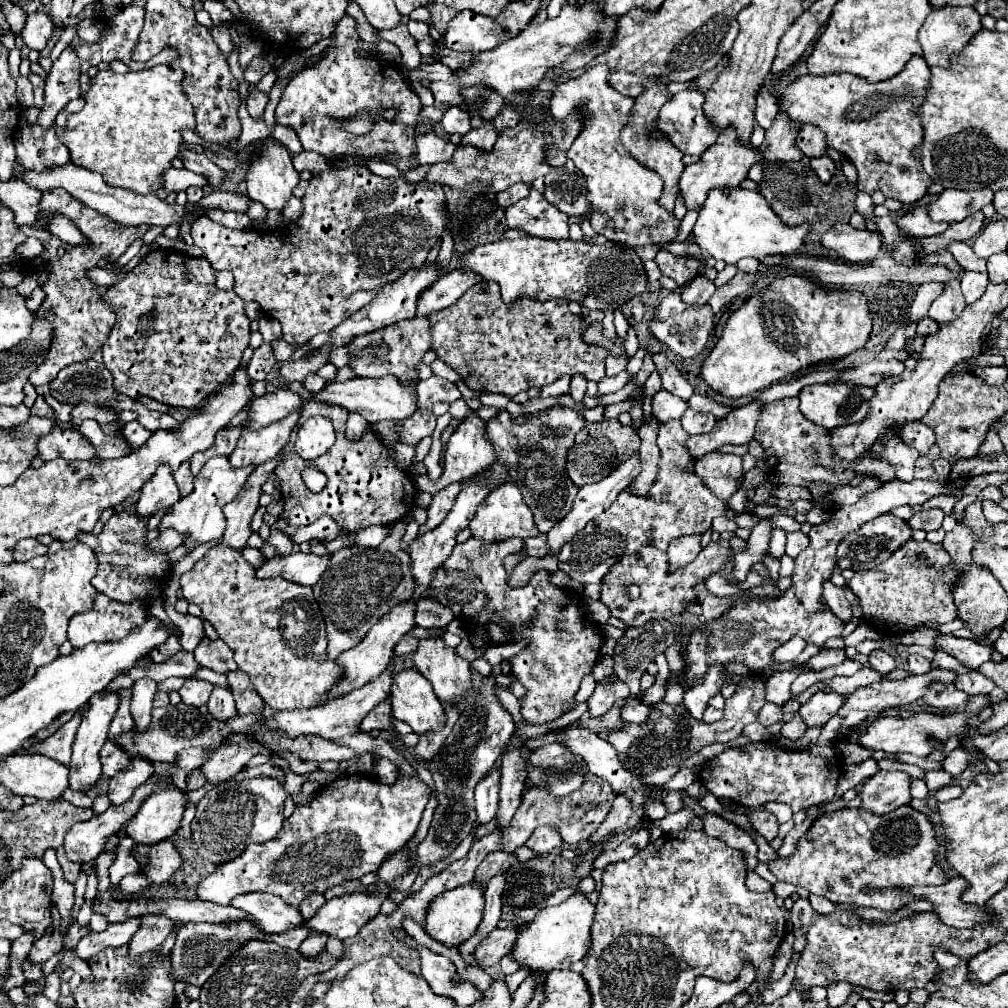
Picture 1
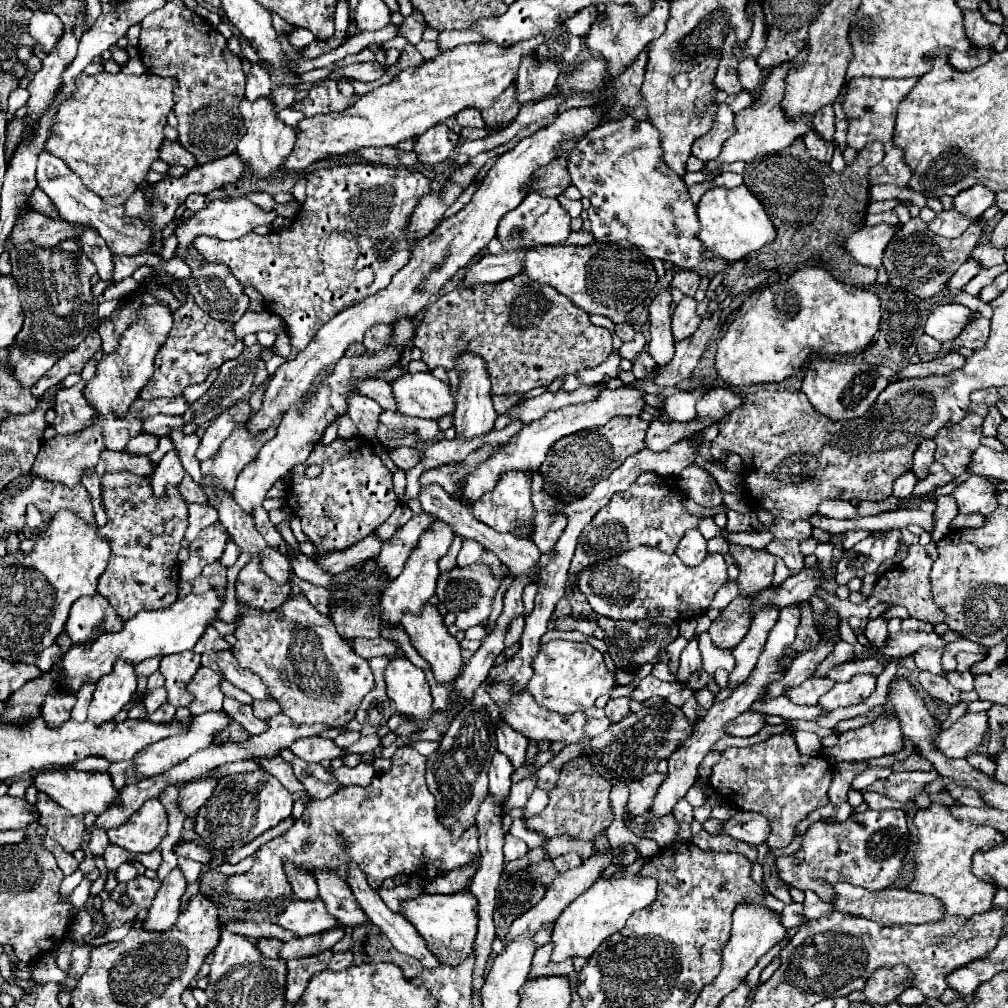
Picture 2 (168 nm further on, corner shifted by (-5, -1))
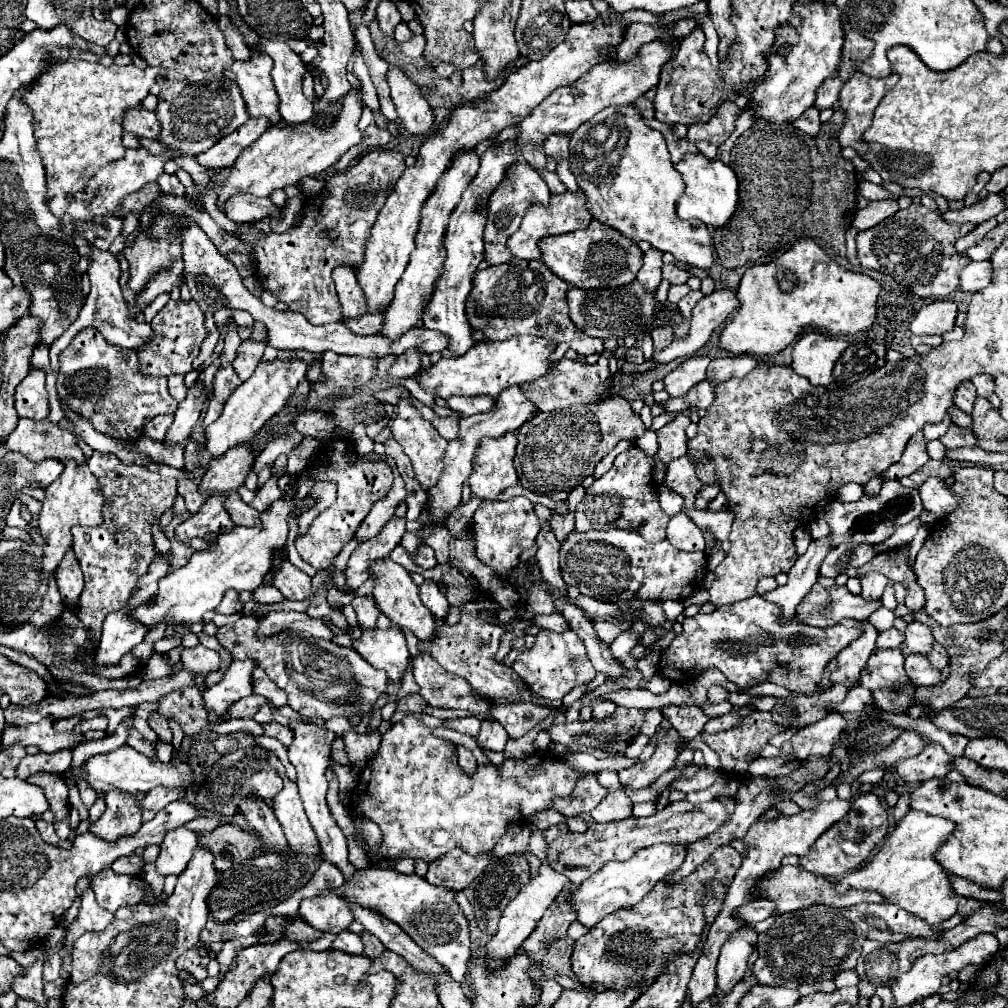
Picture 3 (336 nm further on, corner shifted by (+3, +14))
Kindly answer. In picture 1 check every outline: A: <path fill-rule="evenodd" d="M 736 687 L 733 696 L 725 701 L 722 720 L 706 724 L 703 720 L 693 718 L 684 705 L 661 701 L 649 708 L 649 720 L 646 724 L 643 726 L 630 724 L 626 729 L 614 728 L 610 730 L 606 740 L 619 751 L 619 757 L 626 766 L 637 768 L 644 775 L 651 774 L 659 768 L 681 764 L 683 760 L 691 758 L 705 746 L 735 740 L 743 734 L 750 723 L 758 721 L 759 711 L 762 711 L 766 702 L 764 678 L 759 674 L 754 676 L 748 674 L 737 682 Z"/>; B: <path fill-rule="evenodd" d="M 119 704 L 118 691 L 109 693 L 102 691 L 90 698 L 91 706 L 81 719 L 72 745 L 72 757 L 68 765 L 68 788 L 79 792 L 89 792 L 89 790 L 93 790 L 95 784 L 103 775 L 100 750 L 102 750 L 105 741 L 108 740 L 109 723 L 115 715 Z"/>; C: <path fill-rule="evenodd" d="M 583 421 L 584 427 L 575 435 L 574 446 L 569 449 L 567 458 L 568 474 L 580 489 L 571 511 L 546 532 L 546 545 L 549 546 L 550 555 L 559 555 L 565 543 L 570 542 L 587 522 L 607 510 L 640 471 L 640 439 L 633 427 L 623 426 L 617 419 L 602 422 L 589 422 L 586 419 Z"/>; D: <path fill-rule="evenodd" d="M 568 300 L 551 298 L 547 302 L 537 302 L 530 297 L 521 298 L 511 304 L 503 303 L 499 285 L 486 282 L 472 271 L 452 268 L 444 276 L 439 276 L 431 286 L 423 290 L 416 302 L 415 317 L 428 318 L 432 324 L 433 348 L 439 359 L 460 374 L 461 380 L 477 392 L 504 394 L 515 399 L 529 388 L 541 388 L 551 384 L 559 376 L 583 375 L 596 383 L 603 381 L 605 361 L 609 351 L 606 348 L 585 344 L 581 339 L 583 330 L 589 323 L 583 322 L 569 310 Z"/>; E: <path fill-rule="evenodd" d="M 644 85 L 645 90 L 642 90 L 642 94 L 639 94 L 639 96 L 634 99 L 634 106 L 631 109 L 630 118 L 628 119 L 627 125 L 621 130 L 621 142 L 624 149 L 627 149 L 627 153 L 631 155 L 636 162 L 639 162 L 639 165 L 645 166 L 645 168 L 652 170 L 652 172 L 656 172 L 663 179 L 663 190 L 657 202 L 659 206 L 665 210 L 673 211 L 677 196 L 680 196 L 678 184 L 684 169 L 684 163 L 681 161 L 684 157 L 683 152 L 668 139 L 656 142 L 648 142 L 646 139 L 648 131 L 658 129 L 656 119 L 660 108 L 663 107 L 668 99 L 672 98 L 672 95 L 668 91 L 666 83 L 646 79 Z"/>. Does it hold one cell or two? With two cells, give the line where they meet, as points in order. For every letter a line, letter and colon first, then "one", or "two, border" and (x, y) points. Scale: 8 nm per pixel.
A: one
B: one
C: two, border (637, 453), (620, 462), (601, 479), (592, 483), (586, 483), (580, 487)
D: two, border (482, 280), (471, 285), (454, 302), (443, 309), (434, 311), (427, 317)
E: one

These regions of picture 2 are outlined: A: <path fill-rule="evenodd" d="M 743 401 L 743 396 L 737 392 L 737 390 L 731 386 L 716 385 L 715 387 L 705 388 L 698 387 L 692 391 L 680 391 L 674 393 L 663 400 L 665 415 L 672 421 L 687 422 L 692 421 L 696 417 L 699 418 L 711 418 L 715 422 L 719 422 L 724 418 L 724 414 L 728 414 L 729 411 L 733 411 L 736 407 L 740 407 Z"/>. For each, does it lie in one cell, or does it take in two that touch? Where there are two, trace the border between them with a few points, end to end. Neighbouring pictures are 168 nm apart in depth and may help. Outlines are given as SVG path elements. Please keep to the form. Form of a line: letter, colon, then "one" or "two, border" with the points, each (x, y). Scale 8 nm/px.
A: two, border (707, 388), (695, 404), (697, 416)

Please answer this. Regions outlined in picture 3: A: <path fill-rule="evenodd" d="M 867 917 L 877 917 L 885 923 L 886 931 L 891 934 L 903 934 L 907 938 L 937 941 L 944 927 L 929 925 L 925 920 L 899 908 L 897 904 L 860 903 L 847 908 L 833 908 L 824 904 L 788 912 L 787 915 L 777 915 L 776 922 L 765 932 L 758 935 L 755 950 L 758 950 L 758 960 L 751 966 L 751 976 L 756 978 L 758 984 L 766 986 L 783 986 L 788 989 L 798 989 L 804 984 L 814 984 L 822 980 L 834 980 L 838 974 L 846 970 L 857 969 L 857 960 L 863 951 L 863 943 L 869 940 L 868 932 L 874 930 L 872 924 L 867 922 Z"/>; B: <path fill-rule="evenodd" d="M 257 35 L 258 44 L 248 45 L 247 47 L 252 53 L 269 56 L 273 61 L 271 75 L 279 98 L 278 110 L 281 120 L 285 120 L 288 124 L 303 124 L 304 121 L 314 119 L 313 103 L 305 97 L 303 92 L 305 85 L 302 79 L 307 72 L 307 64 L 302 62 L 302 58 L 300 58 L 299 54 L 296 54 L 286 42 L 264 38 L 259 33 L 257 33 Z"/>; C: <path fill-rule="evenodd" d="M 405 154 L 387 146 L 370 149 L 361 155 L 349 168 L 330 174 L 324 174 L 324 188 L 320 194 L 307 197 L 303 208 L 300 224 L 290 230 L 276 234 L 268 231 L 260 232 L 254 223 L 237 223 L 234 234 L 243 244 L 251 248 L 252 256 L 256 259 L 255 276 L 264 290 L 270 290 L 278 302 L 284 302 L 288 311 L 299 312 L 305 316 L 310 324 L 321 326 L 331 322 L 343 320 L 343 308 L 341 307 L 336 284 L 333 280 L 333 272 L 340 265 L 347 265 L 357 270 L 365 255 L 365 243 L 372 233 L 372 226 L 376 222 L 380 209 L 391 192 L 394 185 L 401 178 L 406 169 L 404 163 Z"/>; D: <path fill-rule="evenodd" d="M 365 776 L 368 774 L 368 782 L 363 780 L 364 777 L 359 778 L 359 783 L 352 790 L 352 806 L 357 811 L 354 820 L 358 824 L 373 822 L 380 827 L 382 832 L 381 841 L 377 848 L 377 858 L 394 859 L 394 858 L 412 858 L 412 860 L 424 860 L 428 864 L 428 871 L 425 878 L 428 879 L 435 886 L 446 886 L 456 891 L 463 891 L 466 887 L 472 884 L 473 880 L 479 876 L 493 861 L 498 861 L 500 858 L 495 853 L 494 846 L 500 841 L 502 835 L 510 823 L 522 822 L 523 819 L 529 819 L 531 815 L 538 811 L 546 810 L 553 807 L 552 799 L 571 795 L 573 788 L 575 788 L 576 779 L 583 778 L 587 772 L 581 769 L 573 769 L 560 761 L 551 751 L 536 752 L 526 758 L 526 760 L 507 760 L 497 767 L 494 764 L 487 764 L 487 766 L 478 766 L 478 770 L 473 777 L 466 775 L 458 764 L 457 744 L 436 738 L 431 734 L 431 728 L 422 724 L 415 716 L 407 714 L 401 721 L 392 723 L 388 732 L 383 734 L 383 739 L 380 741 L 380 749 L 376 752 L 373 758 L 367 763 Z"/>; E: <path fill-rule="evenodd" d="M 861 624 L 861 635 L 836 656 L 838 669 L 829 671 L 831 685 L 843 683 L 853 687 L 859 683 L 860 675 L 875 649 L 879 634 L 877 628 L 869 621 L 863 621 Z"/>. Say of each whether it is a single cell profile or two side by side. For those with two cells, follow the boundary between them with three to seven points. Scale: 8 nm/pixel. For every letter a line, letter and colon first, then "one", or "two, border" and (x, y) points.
A: one
B: one
C: one
D: two, border (492, 849), (490, 848), (472, 855), (461, 847), (452, 847), (428, 865)
E: one

